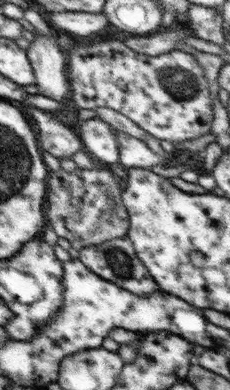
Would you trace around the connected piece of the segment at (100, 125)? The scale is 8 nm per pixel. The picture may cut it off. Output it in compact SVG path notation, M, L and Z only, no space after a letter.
M94 117L80 125L79 139L83 150L108 167L119 162L117 132L107 122Z

